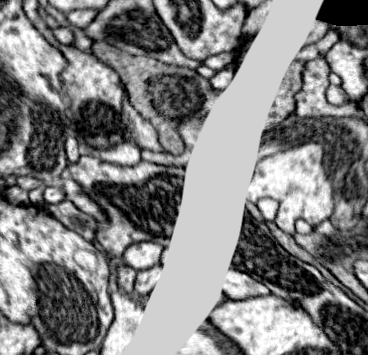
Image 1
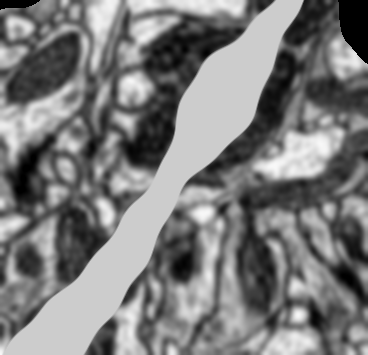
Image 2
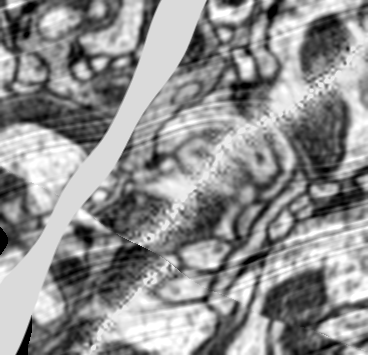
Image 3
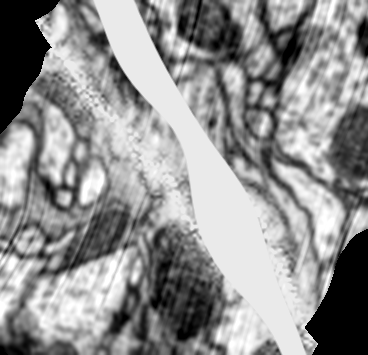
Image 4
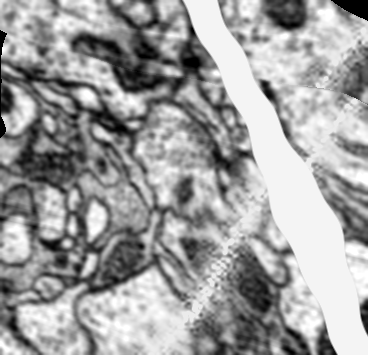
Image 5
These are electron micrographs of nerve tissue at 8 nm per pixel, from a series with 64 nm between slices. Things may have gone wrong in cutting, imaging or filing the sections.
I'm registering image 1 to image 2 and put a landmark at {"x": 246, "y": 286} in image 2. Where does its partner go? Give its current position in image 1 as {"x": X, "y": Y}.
{"x": 164, "y": 92}

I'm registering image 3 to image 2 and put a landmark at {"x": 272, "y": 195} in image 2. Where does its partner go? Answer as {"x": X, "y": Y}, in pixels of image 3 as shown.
{"x": 73, "y": 118}

